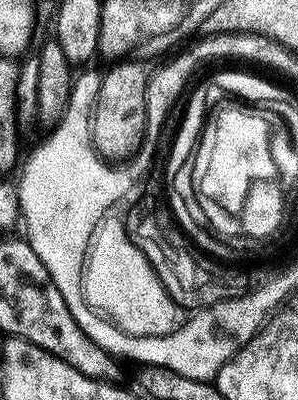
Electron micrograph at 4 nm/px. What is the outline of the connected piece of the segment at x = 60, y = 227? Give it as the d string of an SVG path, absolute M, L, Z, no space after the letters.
M85 73L76 78L73 90L69 92L69 105L60 121L52 128L53 135L42 145L33 149L33 154L20 166L21 181L16 182L17 198L21 204L21 221L24 236L29 246L39 255L47 275L59 287L67 311L79 323L81 330L99 347L112 353L118 359L130 357L136 363L162 365L187 375L187 379L213 381L218 371L252 339L266 324L267 312L256 305L252 296L232 297L214 305L206 305L196 310L193 317L182 323L173 333L158 337L136 337L127 335L115 327L106 317L96 313L87 303L83 291L85 278L85 252L97 225L112 210L116 201L128 198L133 189L133 181L141 177L140 169L125 163L114 167L101 160L93 149L89 137L89 118L93 116L93 104L101 86L102 74Z

